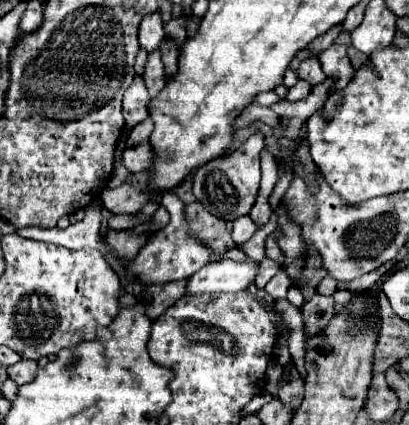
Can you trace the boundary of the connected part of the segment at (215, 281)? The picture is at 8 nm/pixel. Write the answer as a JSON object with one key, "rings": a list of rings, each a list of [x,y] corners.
{"rings":[[[221,260],[203,266],[191,278],[187,278],[185,294],[215,294],[215,292],[241,292],[255,280],[257,262],[245,260]]]}

